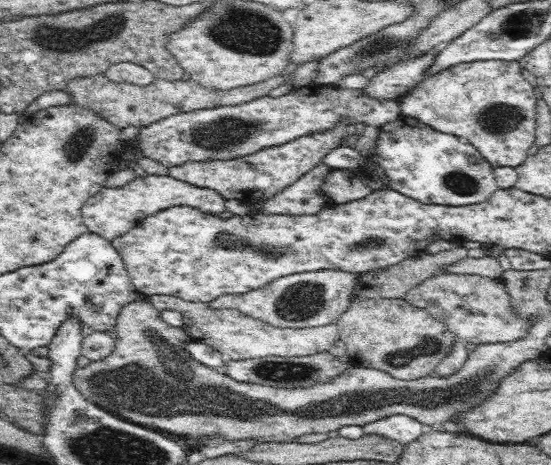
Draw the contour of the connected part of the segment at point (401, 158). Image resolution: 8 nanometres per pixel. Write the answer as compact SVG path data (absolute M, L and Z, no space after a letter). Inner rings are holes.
M398 115L391 123L379 129L379 139L370 149L370 157L374 158L378 167L386 172L390 189L404 194L426 205L436 206L469 206L482 203L499 188L495 180L494 167L468 141L454 135L435 131L432 127L418 122L406 115Z

